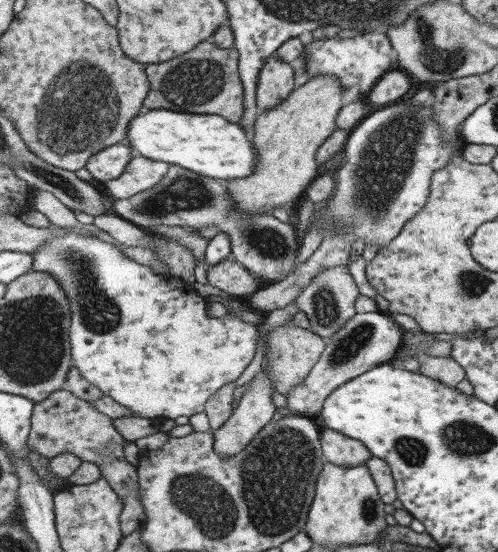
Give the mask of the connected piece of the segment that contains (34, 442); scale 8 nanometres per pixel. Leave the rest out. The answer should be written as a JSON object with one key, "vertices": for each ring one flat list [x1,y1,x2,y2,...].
{"vertices":[[62,389,50,392,42,401,33,405,30,416,30,431,26,444,29,451,39,453,48,459,68,452,82,462,92,462,100,470,100,476,106,480,111,490,122,502,119,514,119,528,122,536,141,529,145,522,143,507,138,495,138,474,136,467,130,465,123,457,125,440,111,424,111,418,97,412,86,400,77,398,69,391]]}

